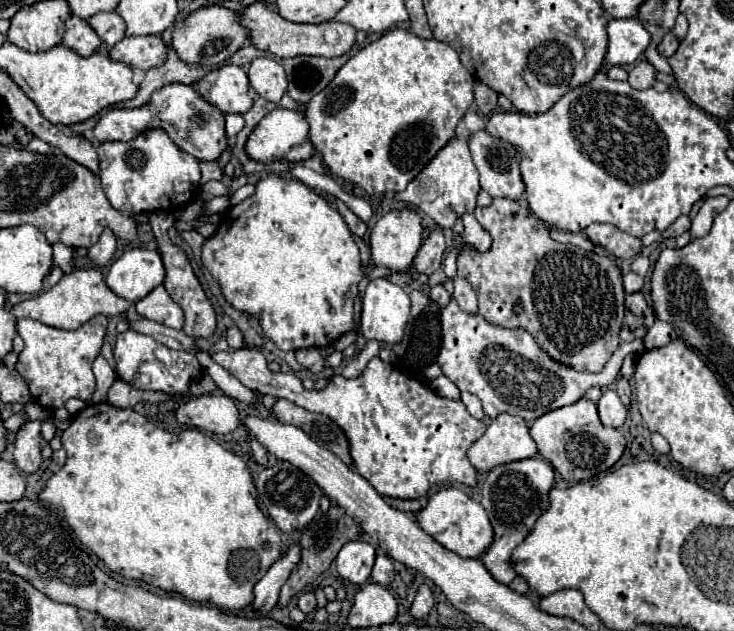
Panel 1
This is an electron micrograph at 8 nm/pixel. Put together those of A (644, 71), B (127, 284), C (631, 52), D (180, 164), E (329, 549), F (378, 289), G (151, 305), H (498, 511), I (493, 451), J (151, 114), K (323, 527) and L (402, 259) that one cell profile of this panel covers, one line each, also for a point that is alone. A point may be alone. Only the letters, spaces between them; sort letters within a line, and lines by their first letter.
A
B
C
D
E K
F
G
H
I
J
L

